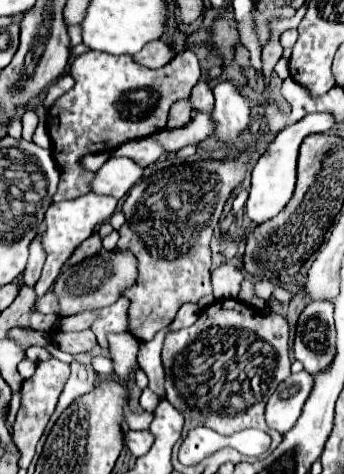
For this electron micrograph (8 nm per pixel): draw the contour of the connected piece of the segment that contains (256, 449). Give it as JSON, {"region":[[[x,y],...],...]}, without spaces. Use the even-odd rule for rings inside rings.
{"region":[[[244,429],[230,437],[224,437],[224,447],[232,447],[246,457],[260,457],[270,447],[270,437],[258,429]]]}

